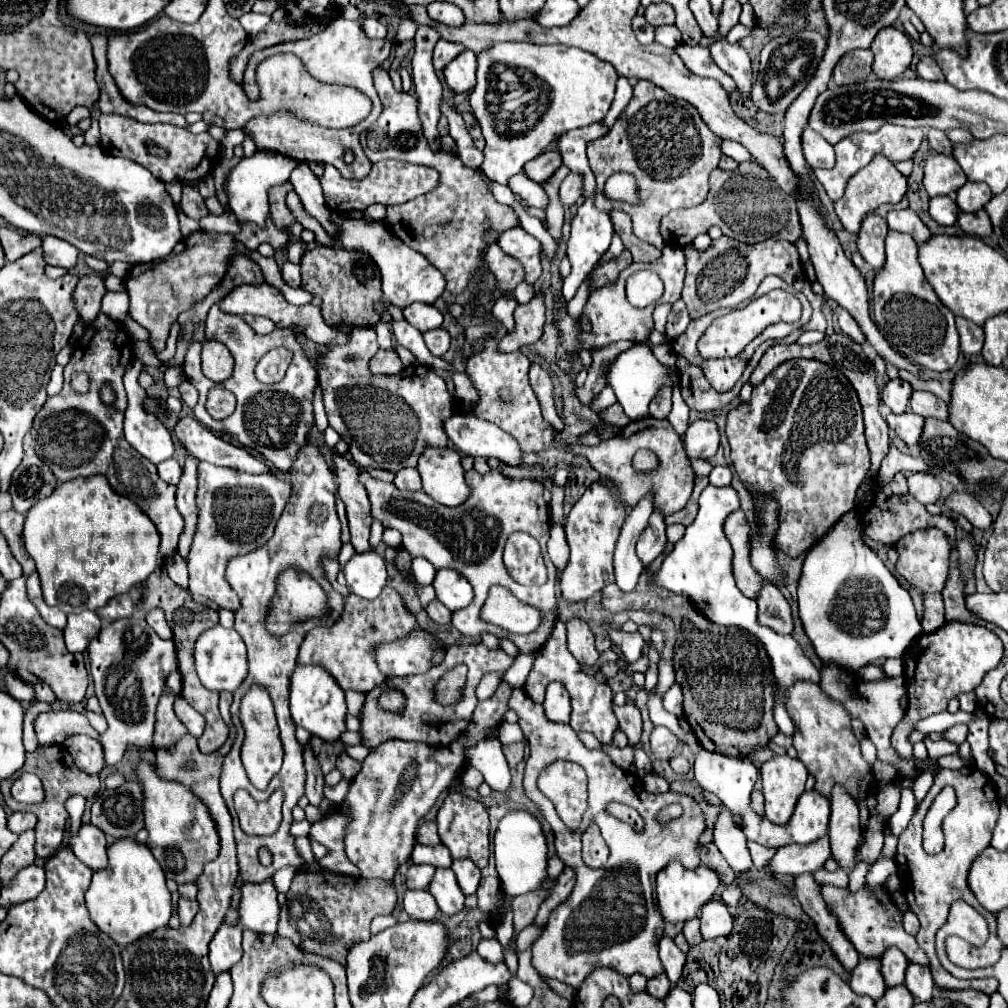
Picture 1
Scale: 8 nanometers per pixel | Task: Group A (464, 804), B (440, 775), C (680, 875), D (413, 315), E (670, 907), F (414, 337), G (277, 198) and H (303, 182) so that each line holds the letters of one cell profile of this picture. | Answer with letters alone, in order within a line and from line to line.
A
B
C E
D
F
G
H

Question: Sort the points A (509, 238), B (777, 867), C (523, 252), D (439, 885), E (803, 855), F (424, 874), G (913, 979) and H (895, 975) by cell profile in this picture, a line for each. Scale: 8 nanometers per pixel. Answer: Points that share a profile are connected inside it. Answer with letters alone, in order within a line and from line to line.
A C
B E
D
F
G
H

